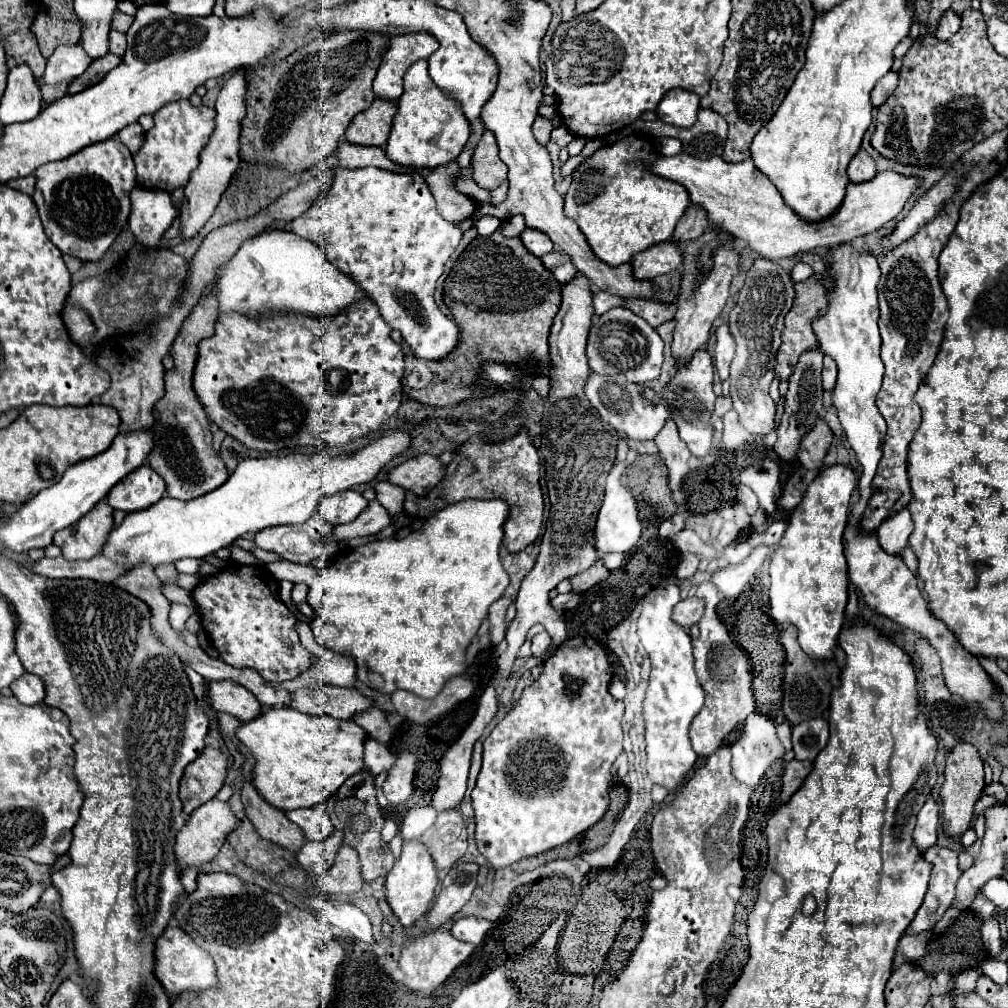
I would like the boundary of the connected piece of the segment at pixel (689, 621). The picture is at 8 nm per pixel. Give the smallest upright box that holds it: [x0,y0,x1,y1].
[673,596,705,628]

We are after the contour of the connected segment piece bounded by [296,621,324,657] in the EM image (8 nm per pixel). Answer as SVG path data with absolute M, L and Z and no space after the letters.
M299 621L296 630L303 647L312 655L318 656L323 651L324 646L317 644L308 623Z

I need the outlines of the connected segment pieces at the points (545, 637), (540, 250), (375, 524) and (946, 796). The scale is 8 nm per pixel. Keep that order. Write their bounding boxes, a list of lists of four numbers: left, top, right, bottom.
[[531,632,551,658],[521,228,553,258],[335,498,391,540],[939,742,985,836]]

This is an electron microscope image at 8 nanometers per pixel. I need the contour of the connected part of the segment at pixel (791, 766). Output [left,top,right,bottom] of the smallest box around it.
[781,760,813,804]

